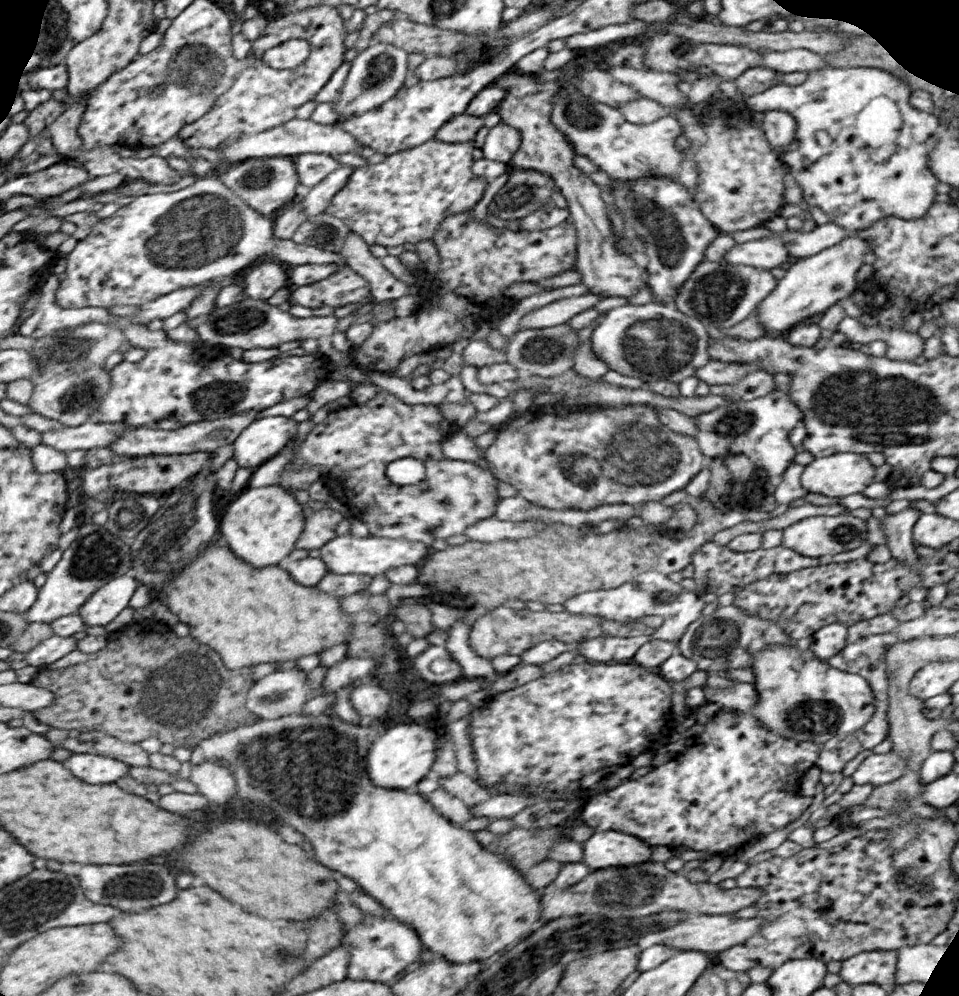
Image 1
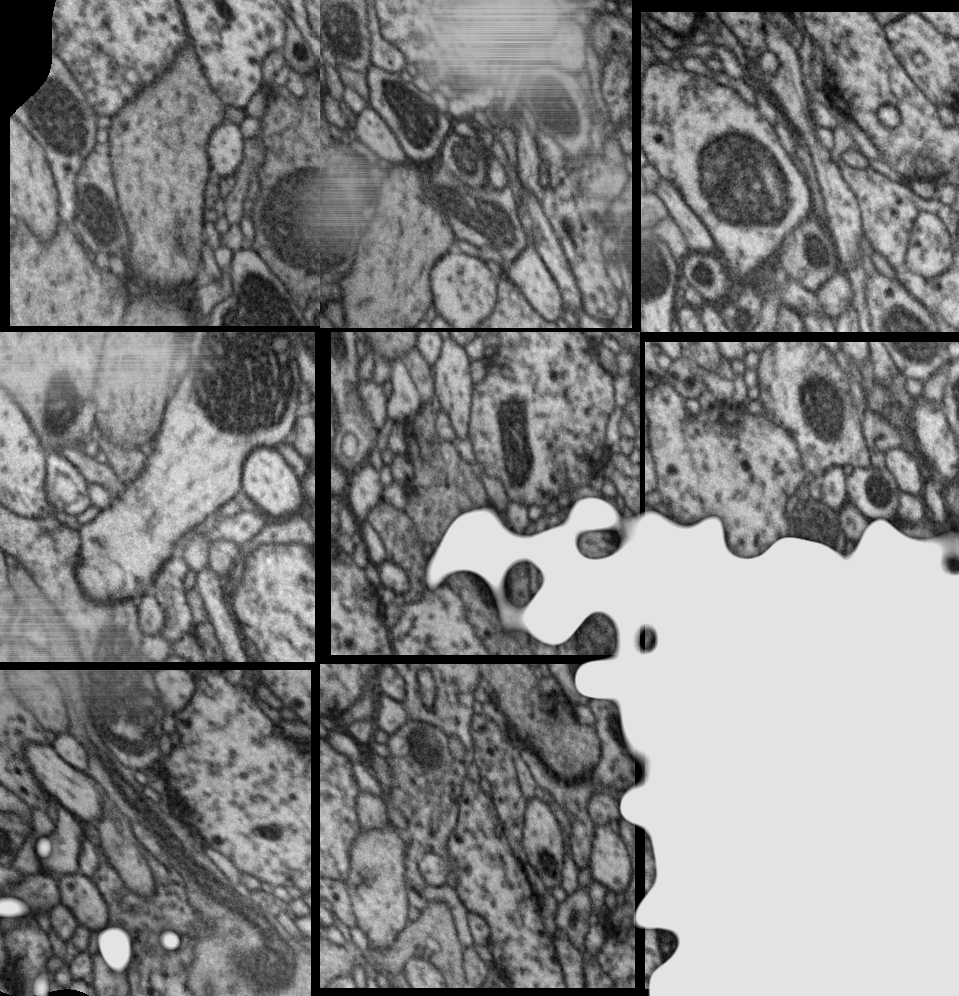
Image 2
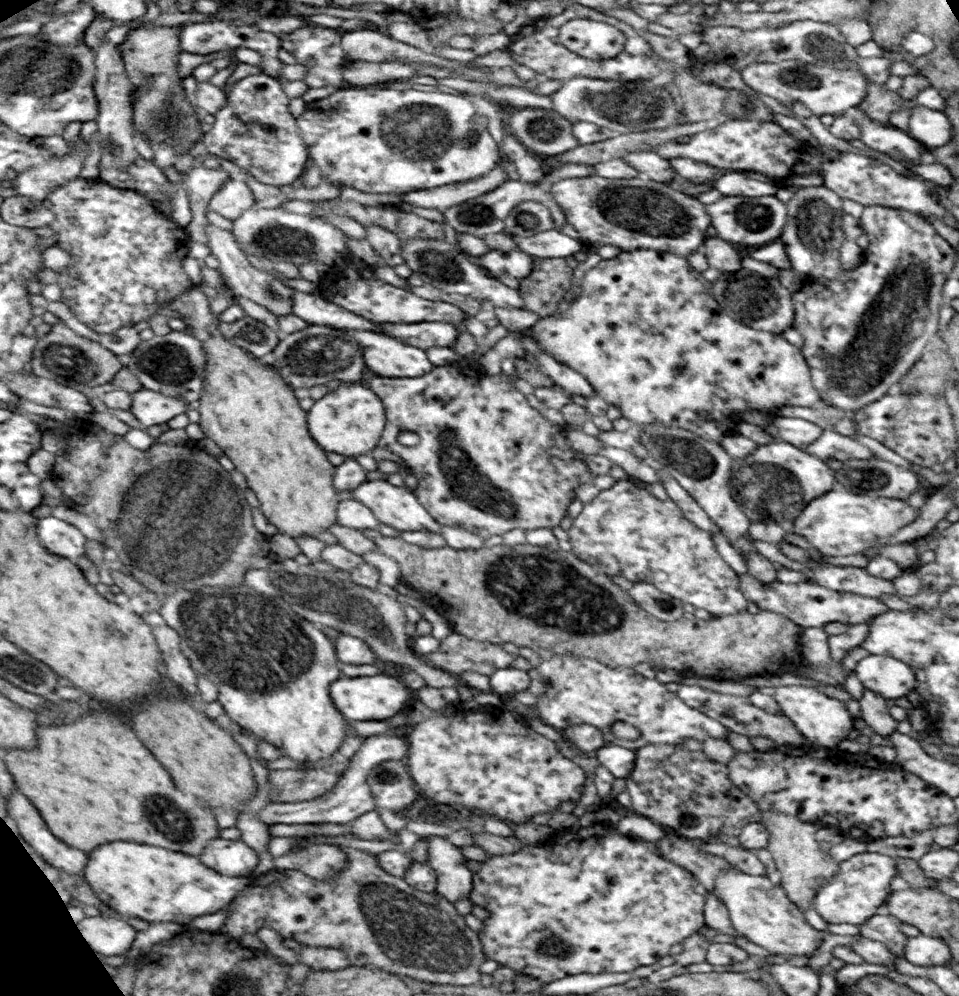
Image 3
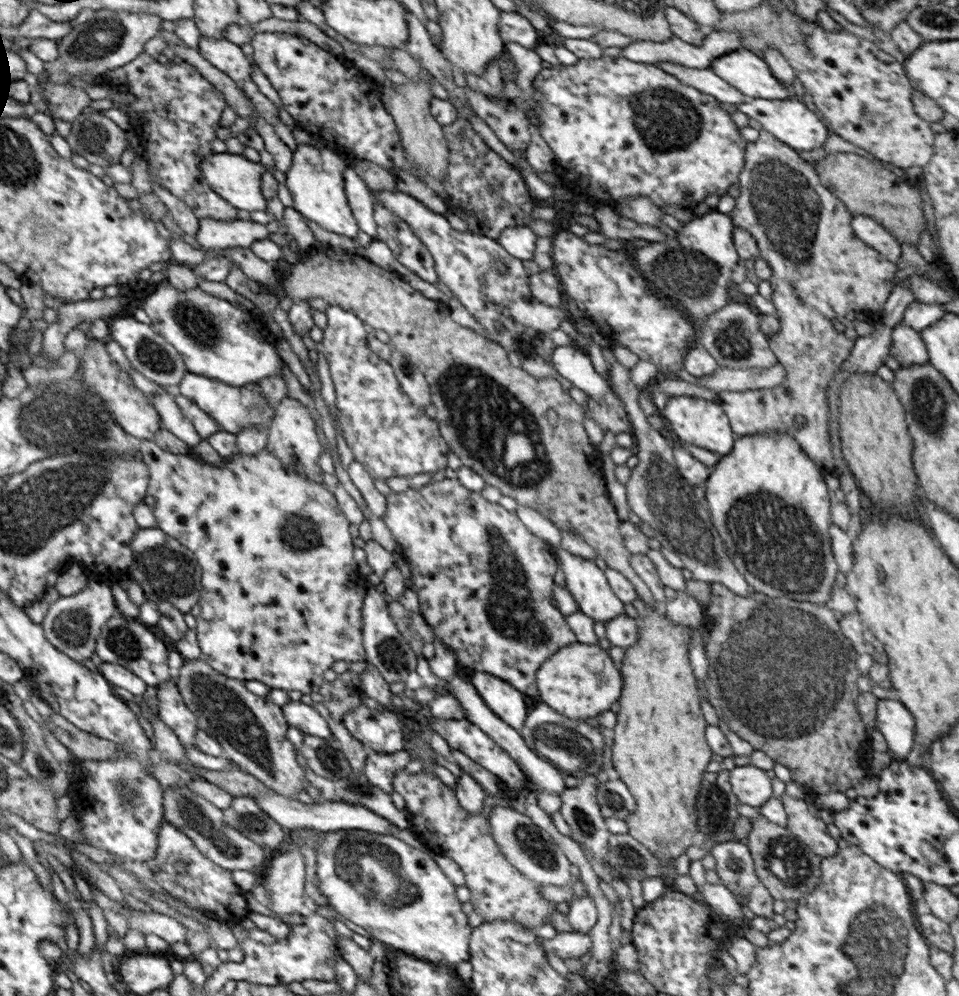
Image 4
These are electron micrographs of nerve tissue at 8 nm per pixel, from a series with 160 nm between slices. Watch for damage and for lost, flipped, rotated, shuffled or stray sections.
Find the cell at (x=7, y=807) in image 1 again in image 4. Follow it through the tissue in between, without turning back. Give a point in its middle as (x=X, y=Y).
(x=907, y=592)

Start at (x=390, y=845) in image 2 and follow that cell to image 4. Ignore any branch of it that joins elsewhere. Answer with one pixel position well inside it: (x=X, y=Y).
(x=470, y=22)

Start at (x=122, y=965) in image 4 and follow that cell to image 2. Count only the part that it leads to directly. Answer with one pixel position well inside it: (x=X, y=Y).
(x=862, y=74)

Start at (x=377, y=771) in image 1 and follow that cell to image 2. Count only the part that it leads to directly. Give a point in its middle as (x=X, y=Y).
(x=264, y=476)

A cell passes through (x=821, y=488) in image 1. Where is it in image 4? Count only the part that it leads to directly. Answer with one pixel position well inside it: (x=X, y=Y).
(x=234, y=177)

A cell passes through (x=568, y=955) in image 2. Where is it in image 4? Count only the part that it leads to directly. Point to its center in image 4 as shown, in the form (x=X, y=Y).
(x=233, y=60)

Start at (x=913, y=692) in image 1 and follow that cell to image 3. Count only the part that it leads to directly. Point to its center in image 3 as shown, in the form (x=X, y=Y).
(x=857, y=893)

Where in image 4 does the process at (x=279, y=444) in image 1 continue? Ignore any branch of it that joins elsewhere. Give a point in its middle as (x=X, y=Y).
(x=506, y=702)

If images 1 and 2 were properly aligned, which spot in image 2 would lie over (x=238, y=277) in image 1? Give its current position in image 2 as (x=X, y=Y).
(x=694, y=240)

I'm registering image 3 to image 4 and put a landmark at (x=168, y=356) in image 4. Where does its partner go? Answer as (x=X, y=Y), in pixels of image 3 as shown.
(x=869, y=488)

